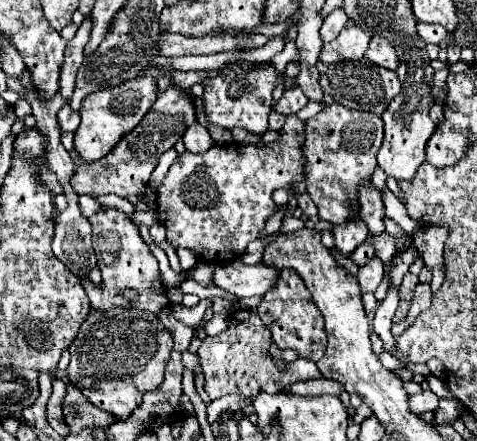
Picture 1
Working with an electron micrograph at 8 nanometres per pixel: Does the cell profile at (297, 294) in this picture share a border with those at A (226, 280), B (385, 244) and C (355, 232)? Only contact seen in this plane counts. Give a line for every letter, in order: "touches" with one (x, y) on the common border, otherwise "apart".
A: touches (274, 285)
B: apart
C: apart

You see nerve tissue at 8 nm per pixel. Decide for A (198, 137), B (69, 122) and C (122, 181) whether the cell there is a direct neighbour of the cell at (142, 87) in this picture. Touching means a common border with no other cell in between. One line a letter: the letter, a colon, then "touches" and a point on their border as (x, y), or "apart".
A: apart
B: touches (79, 121)
C: touches (122, 135)

